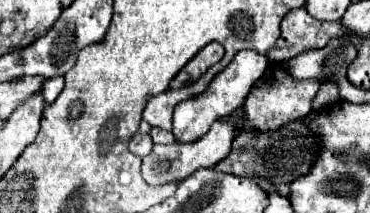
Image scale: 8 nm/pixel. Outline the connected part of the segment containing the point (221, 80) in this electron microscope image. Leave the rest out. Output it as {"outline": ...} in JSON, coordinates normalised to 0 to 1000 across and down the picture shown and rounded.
{"outline":[[[651,235],[630,272],[630,291],[576,366],[576,385],[565,394],[565,413],[543,451],[511,460],[511,469],[473,498],[473,535],[468,535],[468,629],[473,629],[473,648],[484,667],[527,667],[532,648],[543,648],[570,601],[570,582],[581,563],[619,545],[635,507],[646,507],[662,479],[684,394],[716,347],[722,291],[727,282],[705,254],[695,254],[689,235]]]}

